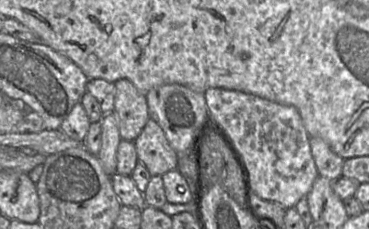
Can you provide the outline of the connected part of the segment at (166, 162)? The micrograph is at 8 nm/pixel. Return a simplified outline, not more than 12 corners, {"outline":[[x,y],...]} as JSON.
{"outline":[[149,118],[134,140],[152,176],[177,169],[164,131]]}

